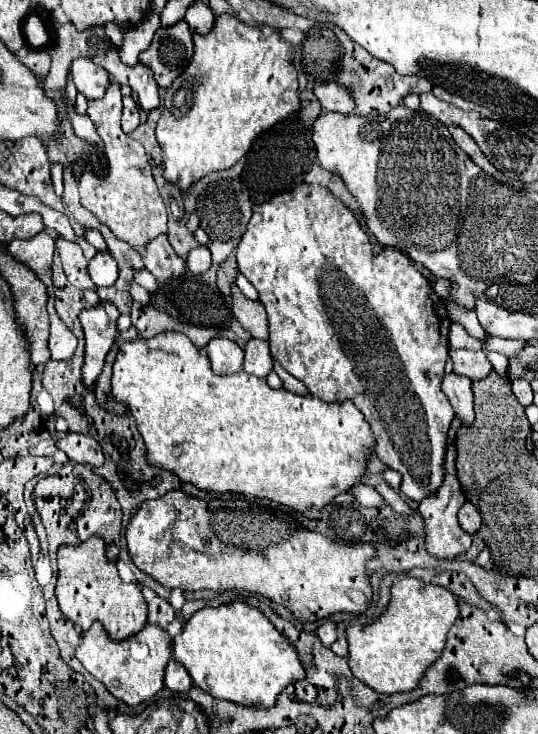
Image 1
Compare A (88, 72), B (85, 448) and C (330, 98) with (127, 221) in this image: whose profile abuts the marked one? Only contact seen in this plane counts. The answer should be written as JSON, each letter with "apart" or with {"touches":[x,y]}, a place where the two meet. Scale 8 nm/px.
{"A":{"touches":[103,94]},"B":"apart","C":"apart"}

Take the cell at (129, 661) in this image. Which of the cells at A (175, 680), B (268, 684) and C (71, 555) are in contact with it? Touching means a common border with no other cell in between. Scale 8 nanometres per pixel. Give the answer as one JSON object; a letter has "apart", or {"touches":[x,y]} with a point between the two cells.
{"A":{"touches":[164,673]},"B":{"touches":[171,649]},"C":{"touches":[107,632]}}

